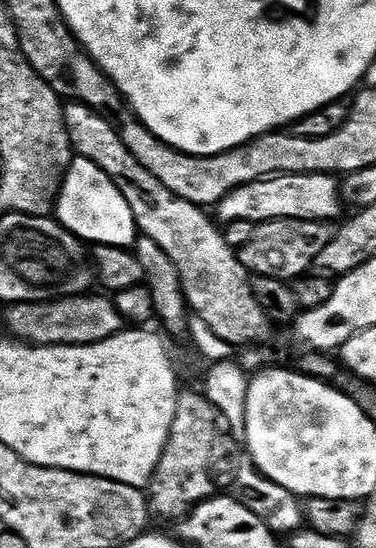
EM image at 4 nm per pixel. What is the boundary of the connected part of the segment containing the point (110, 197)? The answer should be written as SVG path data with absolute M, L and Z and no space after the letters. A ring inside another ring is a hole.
M79 156L71 161L66 178L62 181L62 189L58 192L56 220L79 241L91 246L111 245L130 249L140 236L132 207L128 207L128 199L120 195L114 180L104 171L100 171L100 167L92 163L92 159Z

